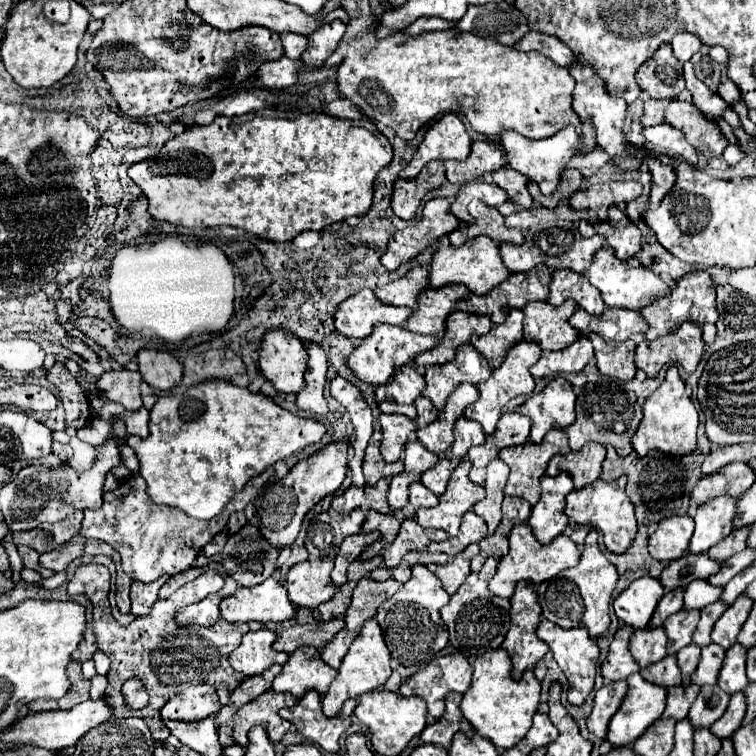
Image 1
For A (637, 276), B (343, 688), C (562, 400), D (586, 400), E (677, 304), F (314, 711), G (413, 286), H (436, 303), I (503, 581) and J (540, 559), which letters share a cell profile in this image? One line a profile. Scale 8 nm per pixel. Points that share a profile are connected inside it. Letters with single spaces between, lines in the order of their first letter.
A
B
C
D
E
F
G
H
I J

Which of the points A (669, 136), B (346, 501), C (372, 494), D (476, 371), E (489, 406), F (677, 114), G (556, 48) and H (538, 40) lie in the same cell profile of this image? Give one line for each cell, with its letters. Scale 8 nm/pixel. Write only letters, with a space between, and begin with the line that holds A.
A
B C
D
E
F
G H

